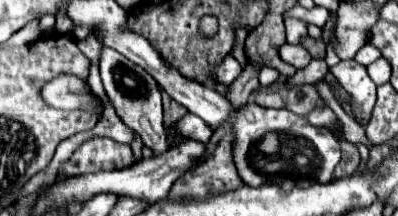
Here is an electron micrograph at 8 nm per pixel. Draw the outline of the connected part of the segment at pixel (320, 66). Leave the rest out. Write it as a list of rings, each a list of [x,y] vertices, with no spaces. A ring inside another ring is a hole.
[[[325,56],[323,58],[311,58],[311,62],[307,64],[307,68],[303,68],[303,70],[297,70],[295,72],[295,76],[293,78],[289,78],[287,82],[289,84],[313,84],[313,82],[317,82],[317,80],[321,80],[321,78],[325,78],[325,74],[329,72],[329,66],[327,66],[327,62],[325,62]]]

